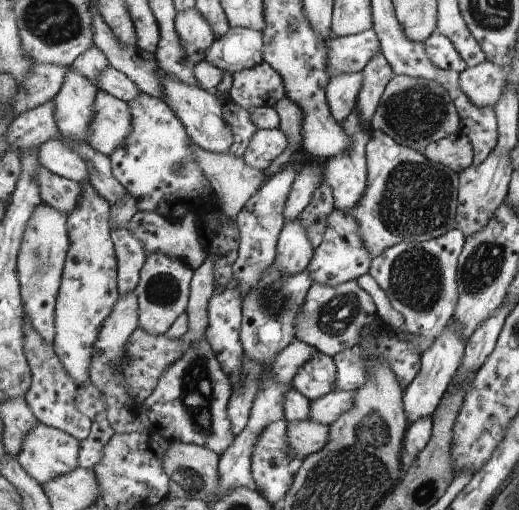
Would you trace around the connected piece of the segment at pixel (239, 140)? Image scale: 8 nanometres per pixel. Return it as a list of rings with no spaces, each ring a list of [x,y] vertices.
[[[234,100],[225,102],[224,119],[228,121],[234,134],[234,145],[230,148],[231,153],[236,157],[245,156],[251,139],[258,131],[257,125],[253,122],[252,111],[243,108]]]

